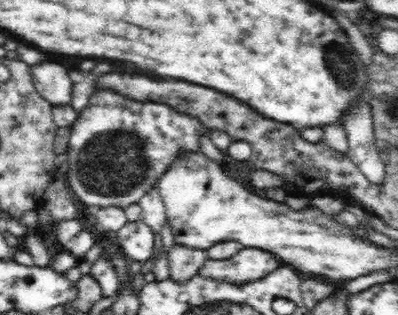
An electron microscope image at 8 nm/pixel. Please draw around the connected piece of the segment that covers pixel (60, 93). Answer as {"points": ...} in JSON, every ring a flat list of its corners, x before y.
{"points":[[57,63,33,65,35,88,44,99,53,106,67,105,72,101,73,82,69,78,70,71]]}

